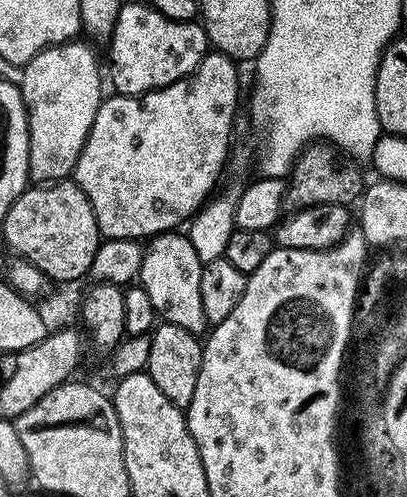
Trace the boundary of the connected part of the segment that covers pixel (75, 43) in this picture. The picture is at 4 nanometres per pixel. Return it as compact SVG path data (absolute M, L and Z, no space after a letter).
M70 40L49 46L21 72L21 99L29 115L29 177L37 184L52 184L72 175L103 101L97 54L88 41Z

